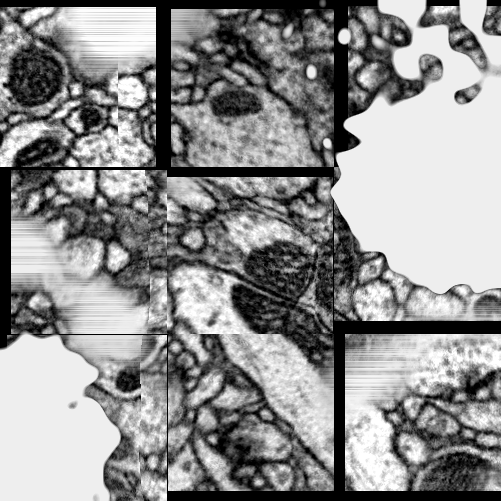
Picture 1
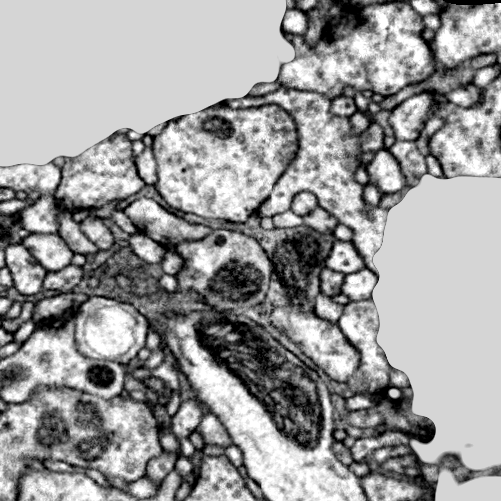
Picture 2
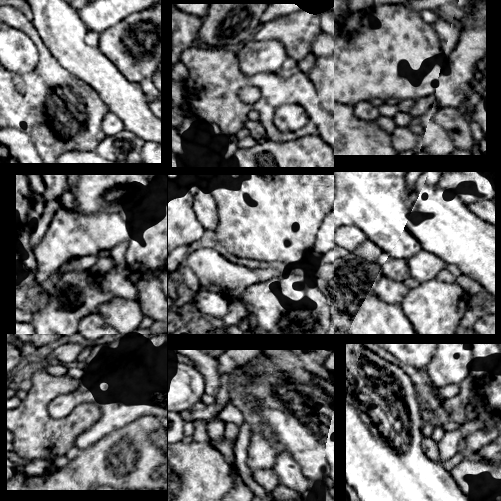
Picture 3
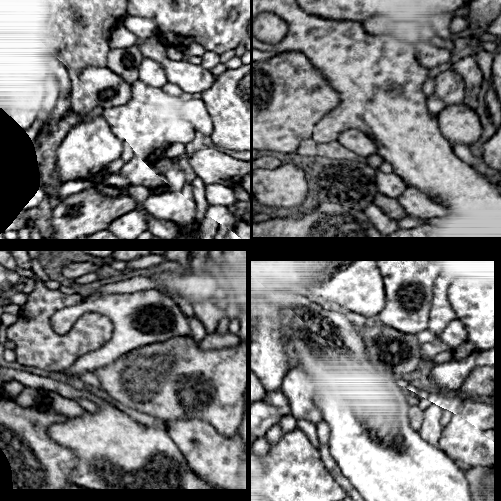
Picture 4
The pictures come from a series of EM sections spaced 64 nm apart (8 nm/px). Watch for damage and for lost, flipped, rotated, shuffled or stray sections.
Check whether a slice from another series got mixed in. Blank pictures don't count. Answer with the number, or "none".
none

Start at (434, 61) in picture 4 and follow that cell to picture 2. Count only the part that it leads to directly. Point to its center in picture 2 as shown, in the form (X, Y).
(372, 140)

